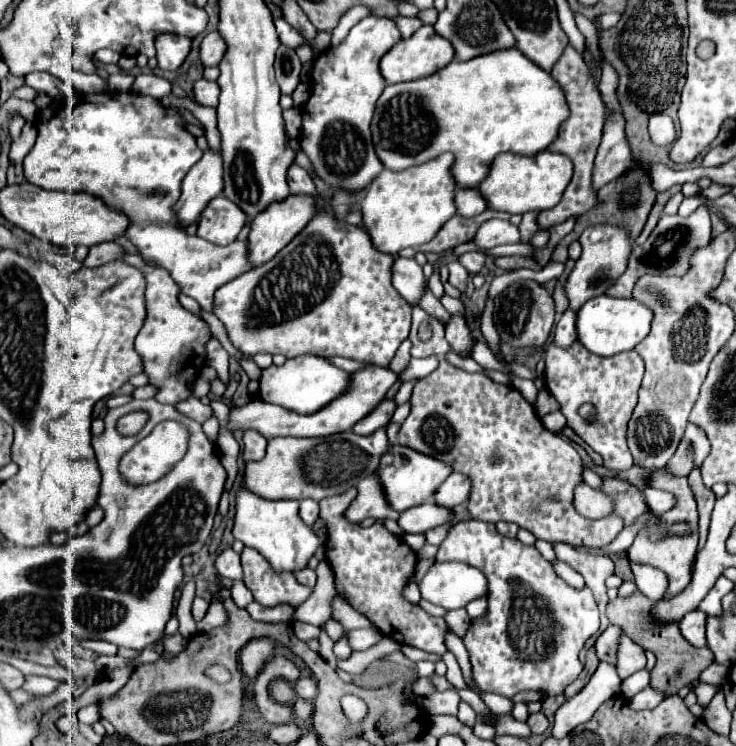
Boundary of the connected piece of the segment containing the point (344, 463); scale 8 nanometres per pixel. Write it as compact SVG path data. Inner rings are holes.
M385 428L369 436L341 432L325 438L269 438L267 454L257 462L245 464L243 486L267 500L323 500L343 494L373 474L379 458L389 450Z

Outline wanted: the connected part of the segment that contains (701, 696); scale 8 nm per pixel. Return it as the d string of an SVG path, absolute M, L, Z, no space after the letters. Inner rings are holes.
M697 682L697 686L695 686L693 692L697 694L697 702L699 702L701 706L707 706L707 704L713 700L713 696L719 692L719 686L715 686L715 684L705 684L705 682Z

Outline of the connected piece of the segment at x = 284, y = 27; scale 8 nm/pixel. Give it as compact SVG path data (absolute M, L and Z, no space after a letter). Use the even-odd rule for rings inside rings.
M275 20L275 26L277 26L277 34L279 34L279 40L283 44L287 44L289 48L297 48L302 44L309 44L302 35L300 35L295 28L291 28L285 20Z

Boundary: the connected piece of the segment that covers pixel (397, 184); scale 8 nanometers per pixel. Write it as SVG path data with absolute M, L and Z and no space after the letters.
M441 154L433 160L429 160L427 164L419 164L419 166L411 166L407 170L401 172L393 172L393 170L383 170L369 186L365 192L365 198L361 200L361 214L363 214L363 226L369 232L375 250L379 252L387 252L387 254L397 254L403 248L417 248L425 242L429 242L431 238L435 238L435 234L439 232L439 228L451 218L455 216L455 204L453 204L453 194L455 194L455 182L451 178L451 168L453 164L453 156L451 154Z

